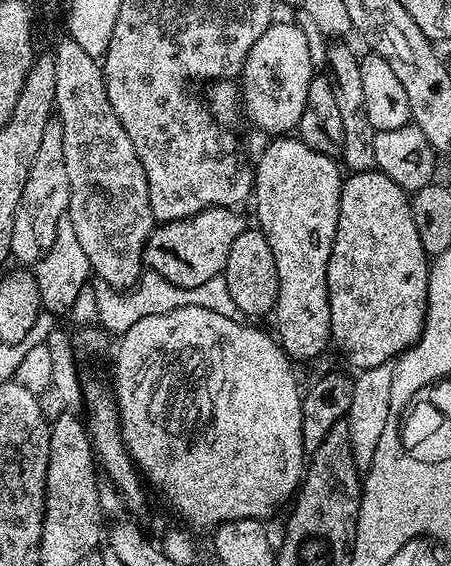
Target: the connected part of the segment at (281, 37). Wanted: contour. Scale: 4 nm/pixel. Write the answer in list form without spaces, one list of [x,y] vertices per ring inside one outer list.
[[[278,20],[267,27],[255,47],[247,55],[239,74],[240,104],[243,113],[269,135],[289,135],[294,132],[307,103],[307,87],[315,76],[307,39],[300,24]]]

